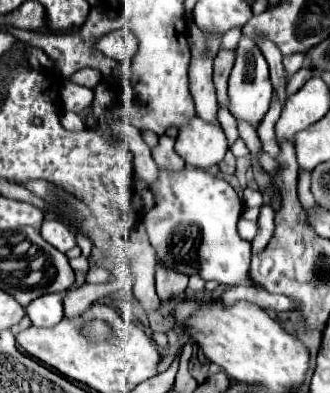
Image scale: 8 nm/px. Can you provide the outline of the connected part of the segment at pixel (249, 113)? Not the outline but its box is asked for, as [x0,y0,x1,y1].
[228,34,272,126]

